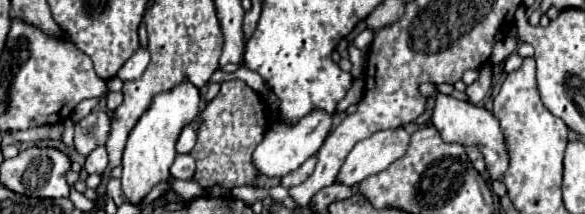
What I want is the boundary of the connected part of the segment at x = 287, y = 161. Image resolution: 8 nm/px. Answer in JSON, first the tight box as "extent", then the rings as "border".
{"extent":[252,110,332,178],"border":[[[314,110],[306,118],[302,118],[294,126],[284,126],[284,124],[274,124],[272,128],[266,130],[264,140],[256,146],[252,154],[252,164],[258,170],[260,176],[268,178],[282,178],[290,172],[294,172],[300,164],[304,164],[312,154],[318,152],[318,148],[324,144],[328,132],[332,126],[332,116],[326,114],[324,110]]]}

